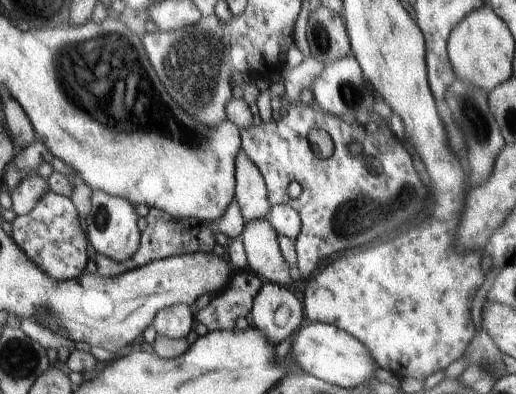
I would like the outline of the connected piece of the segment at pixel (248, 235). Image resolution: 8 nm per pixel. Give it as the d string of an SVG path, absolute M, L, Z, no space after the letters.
M266 218L246 222L241 234L249 270L262 280L292 288L289 264L284 260L278 244L278 234Z

